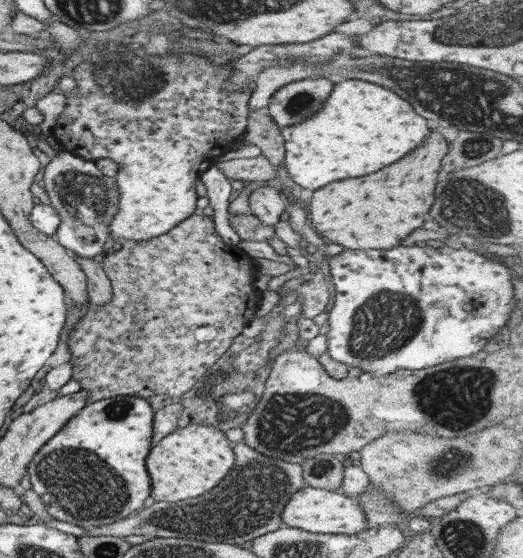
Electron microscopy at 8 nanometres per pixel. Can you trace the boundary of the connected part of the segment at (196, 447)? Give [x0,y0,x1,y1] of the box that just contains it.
[145,424,234,502]

